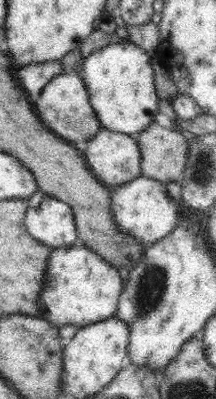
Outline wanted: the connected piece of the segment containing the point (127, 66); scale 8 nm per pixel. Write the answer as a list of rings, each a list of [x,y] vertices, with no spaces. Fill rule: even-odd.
[[[128,40],[106,45],[83,59],[78,72],[87,88],[89,101],[102,128],[134,137],[154,121],[160,99],[155,93],[154,73],[149,55],[139,45]]]

